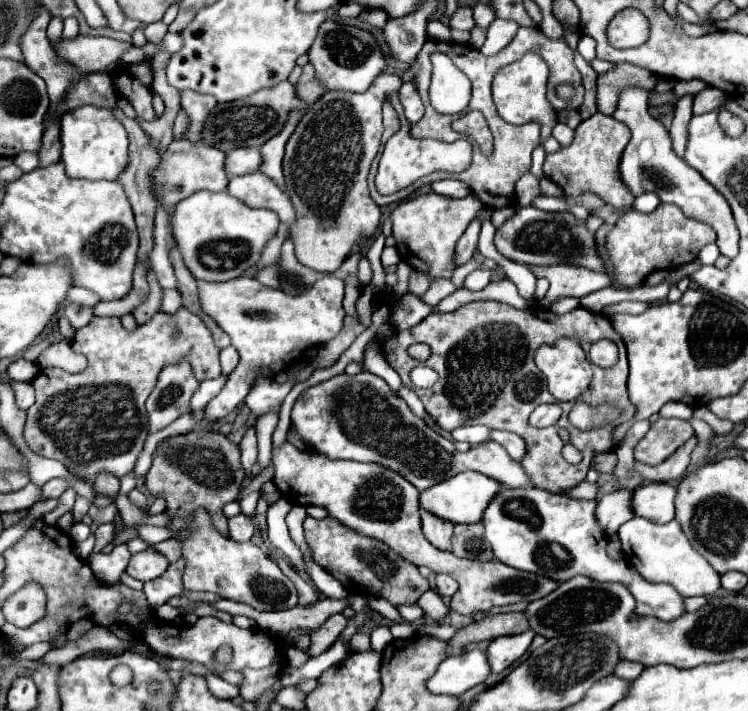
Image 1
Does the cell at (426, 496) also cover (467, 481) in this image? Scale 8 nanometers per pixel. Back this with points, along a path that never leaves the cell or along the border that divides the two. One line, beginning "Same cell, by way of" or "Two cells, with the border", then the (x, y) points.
Same cell, by way of (446, 491)

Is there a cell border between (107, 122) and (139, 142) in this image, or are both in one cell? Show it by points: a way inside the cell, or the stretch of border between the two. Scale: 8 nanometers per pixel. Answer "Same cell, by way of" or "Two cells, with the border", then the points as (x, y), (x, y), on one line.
Two cells, with the border (114, 108), (116, 116), (124, 125), (125, 131), (127, 132), (129, 138), (129, 162), (127, 168), (119, 175), (119, 179)

